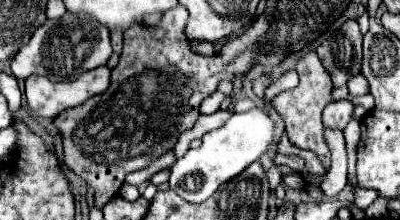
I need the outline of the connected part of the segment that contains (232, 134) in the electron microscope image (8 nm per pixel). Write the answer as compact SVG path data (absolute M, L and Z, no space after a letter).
M251 109L245 113L233 113L227 123L219 129L213 129L201 137L197 149L189 149L183 159L179 159L169 177L171 189L189 203L203 203L219 185L237 177L253 161L269 151L269 145L275 141L275 121L263 113L263 109Z

